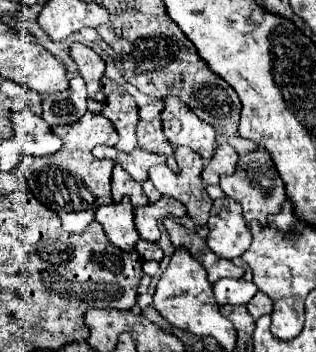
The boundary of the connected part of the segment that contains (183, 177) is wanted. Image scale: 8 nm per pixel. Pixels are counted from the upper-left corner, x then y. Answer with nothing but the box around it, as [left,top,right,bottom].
[149,148,213,226]

